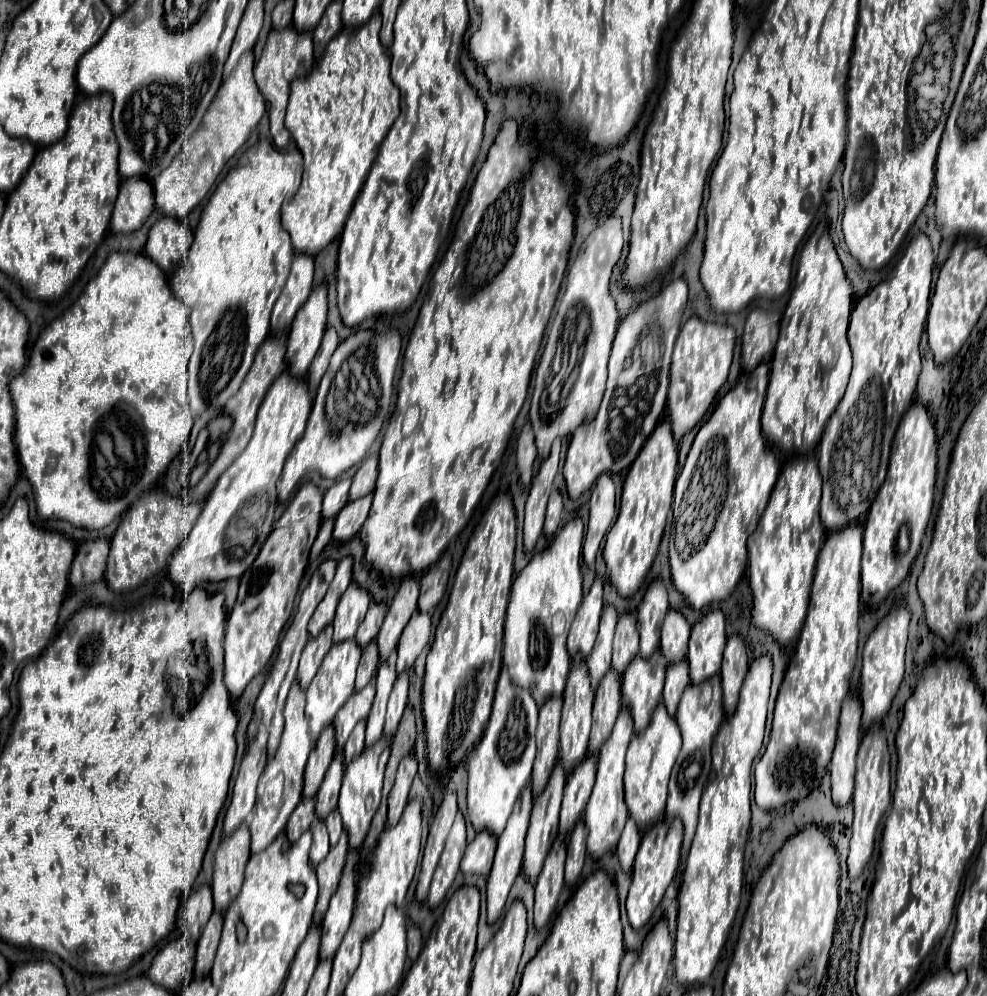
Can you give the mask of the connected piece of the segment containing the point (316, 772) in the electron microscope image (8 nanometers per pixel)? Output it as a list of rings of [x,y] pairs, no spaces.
[[[328,725],[316,745],[314,745],[314,751],[310,753],[308,757],[308,765],[306,765],[306,775],[304,775],[304,797],[314,797],[322,779],[324,779],[324,773],[334,757],[334,751],[336,751],[336,737],[334,737],[334,727]]]

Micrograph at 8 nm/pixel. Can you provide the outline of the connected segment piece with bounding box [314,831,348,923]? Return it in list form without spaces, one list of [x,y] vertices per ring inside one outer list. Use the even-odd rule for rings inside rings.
[[[342,831],[338,843],[334,847],[330,847],[326,859],[316,867],[320,895],[318,895],[318,905],[316,905],[316,913],[314,913],[314,923],[322,921],[326,909],[328,909],[328,901],[338,887],[338,881],[342,875],[342,865],[346,859],[346,851],[348,851],[348,835],[346,835],[346,831]]]

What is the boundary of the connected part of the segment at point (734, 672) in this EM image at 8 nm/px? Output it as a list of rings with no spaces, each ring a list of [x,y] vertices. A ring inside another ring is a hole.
[[[726,643],[722,659],[722,689],[724,689],[724,709],[732,715],[738,703],[738,691],[742,687],[744,675],[748,671],[748,653],[744,643]]]

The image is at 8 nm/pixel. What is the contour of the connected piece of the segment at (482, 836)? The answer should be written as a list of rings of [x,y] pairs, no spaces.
[[[486,831],[478,833],[476,839],[466,847],[466,853],[460,863],[460,871],[486,877],[492,869],[494,851],[496,851],[496,837]]]

